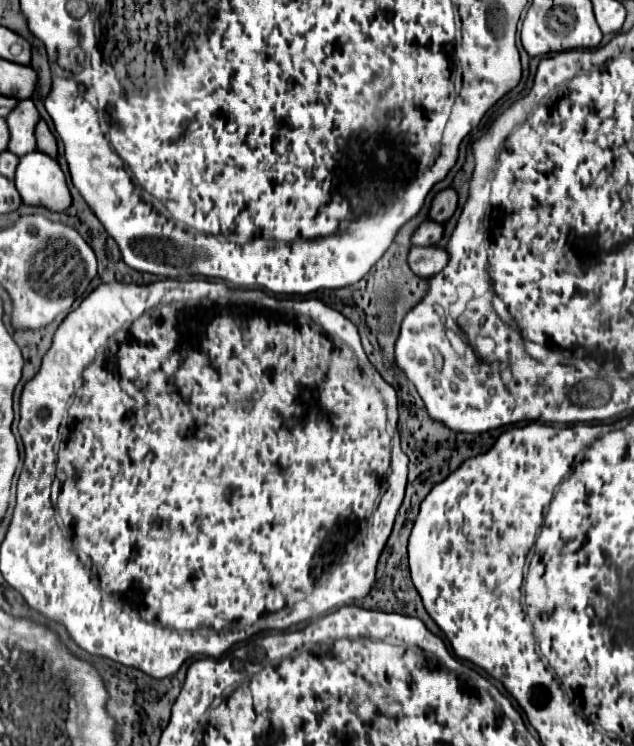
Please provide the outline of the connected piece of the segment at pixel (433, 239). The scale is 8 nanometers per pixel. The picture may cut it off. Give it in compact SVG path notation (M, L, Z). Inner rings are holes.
M426 220L420 224L420 228L414 232L412 236L412 244L414 246L432 246L438 244L440 238L444 234L444 224L434 222L434 220Z

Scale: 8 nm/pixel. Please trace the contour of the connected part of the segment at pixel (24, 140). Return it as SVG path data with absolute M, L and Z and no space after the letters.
M20 100L16 110L6 118L10 128L10 146L8 150L16 156L26 156L26 152L36 150L36 138L34 130L40 122L40 114L32 100Z

